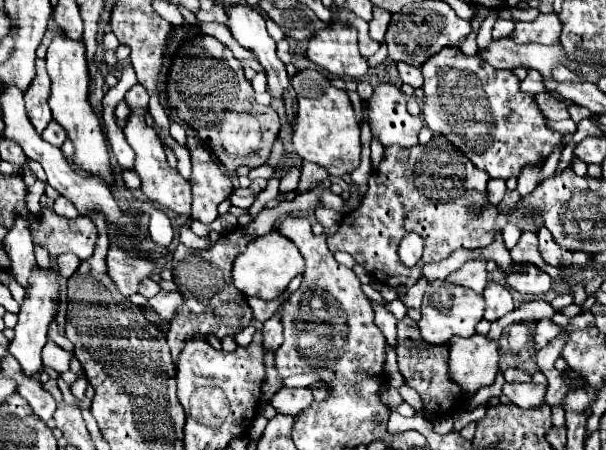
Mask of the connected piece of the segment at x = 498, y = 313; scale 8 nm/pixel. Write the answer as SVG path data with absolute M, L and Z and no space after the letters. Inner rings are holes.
M489 281L489 285L483 291L483 299L485 299L485 319L489 319L489 321L503 317L505 313L509 313L515 307L509 289L495 281Z

